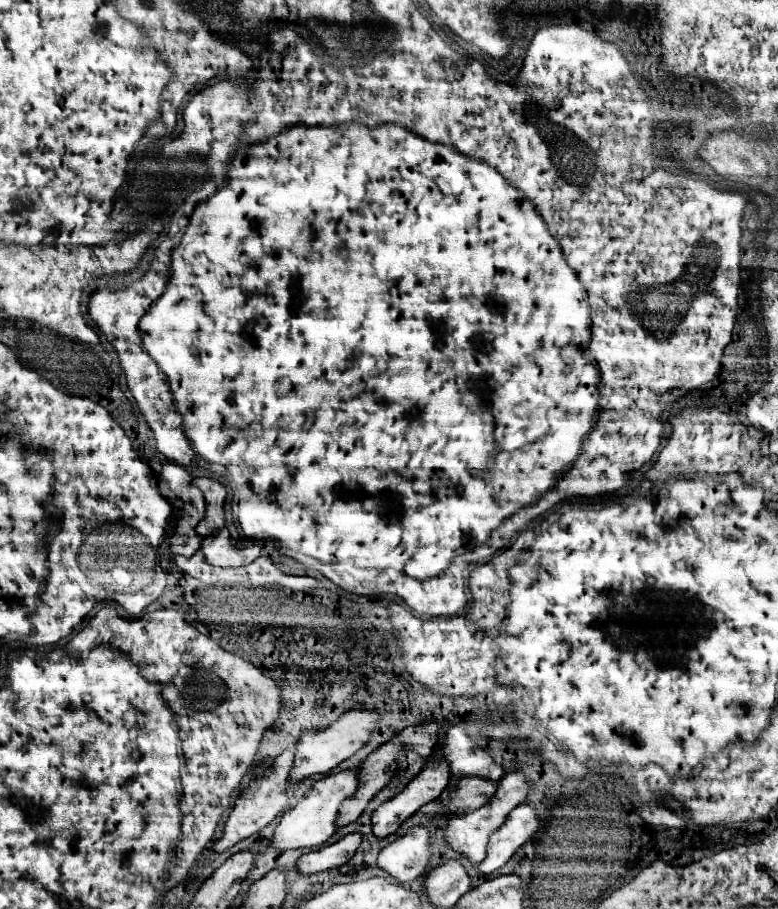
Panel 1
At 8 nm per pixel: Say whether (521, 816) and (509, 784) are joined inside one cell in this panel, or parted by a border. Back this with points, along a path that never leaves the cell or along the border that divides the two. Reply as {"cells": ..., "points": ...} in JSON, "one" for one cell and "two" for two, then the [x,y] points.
{"cells":"two","points":[[476,865],[486,858],[491,834],[504,826],[508,815],[516,807],[527,803]]}

